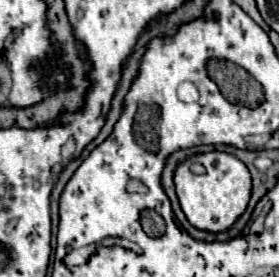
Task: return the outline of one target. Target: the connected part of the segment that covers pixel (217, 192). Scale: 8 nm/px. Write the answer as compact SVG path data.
M208 151L208 153L200 153L194 157L194 161L204 165L204 173L196 175L190 171L190 163L192 159L182 161L176 171L174 171L174 185L176 185L176 195L180 199L180 207L186 215L186 219L204 231L226 231L246 209L248 199L250 199L250 173L246 169L246 165L236 159L230 153L224 151Z

